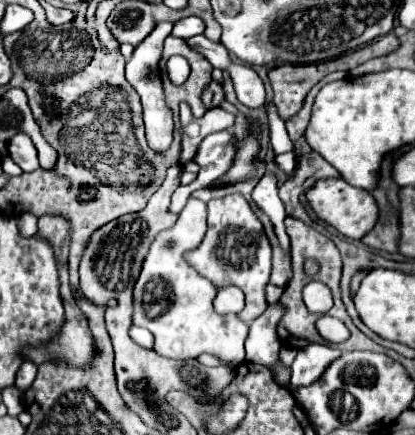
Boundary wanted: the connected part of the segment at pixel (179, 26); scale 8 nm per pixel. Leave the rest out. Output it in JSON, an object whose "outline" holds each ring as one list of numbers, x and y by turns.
{"outline":[[185,17,185,19,175,23,171,35,179,37,179,39,187,39,187,37,193,37,197,33,203,33,203,29,205,29,205,25,199,17]]}

